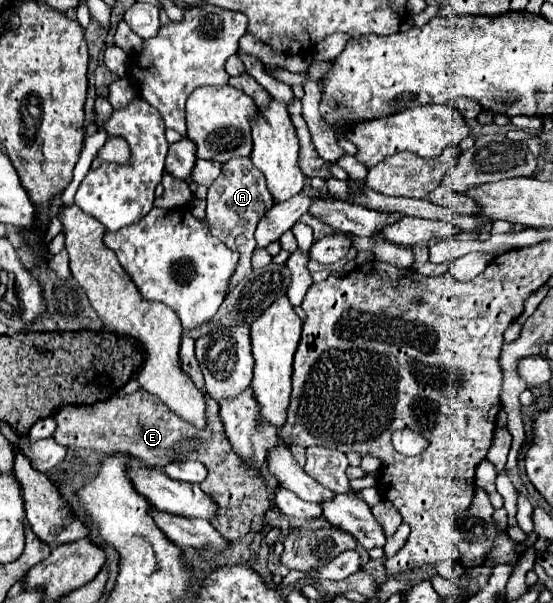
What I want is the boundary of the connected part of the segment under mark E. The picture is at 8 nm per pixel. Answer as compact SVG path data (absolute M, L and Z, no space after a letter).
M183 336L181 340L181 370L193 380L199 392L205 394L205 418L207 426L203 430L193 428L193 424L181 420L177 414L169 412L161 400L145 390L137 390L131 396L113 396L107 402L97 402L93 406L63 406L53 416L57 420L55 442L67 446L71 450L91 448L103 454L129 454L141 458L147 466L165 468L169 462L181 460L199 460L209 470L205 482L201 482L201 490L213 498L219 508L219 516L213 522L213 528L227 536L229 542L241 540L247 536L251 522L255 516L267 514L275 502L267 494L267 484L263 476L253 476L253 472L245 472L241 468L241 460L237 460L237 452L233 452L229 438L225 436L225 426L221 424L219 404L205 392L203 374L195 360L195 340Z

